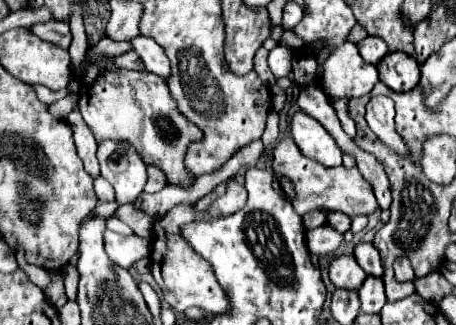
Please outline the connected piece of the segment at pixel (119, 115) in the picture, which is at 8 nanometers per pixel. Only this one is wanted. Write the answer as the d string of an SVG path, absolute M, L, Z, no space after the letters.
M104 57L104 71L100 71L98 65L92 65L82 77L80 113L94 133L96 141L128 141L136 149L136 153L140 153L144 163L160 167L170 183L190 187L184 169L184 155L188 143L198 139L200 129L178 113L176 103L172 101L162 77L152 73L136 73L132 77L130 71L116 69L110 63L112 61Z

